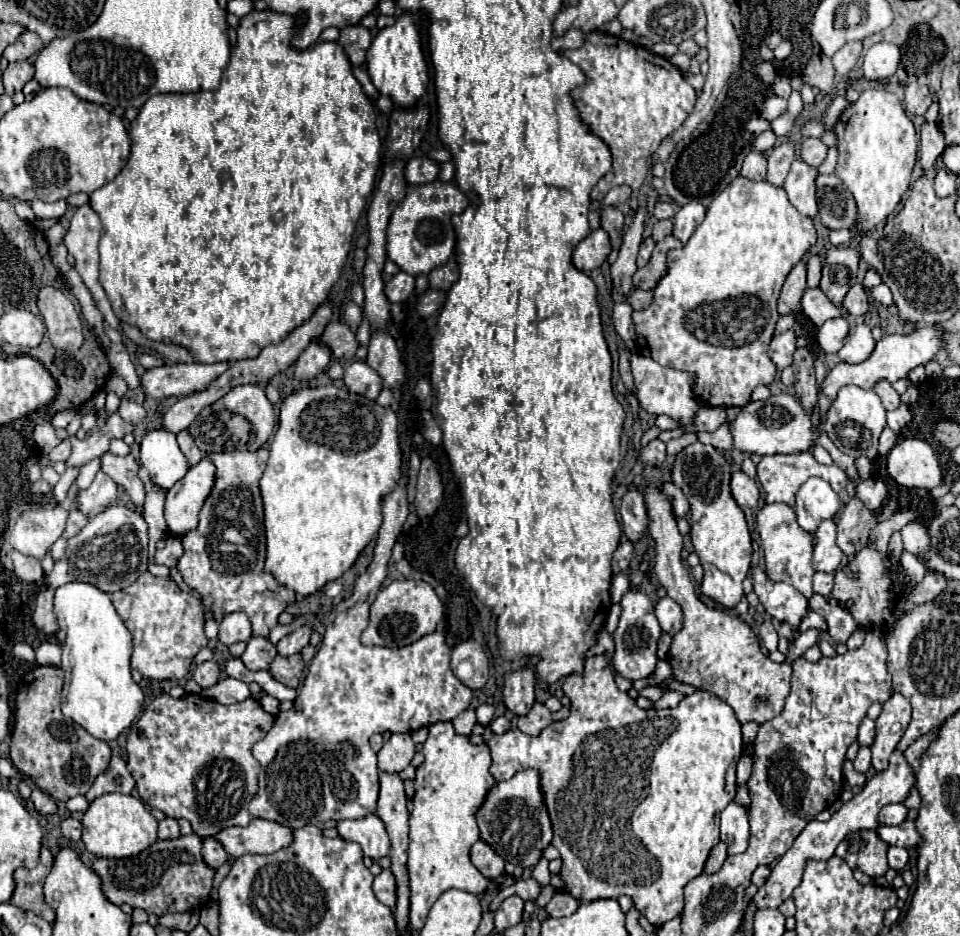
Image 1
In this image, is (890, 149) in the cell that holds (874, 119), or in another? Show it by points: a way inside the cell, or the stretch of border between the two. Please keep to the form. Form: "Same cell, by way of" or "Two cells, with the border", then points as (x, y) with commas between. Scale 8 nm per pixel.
Same cell, by way of (872, 140)

